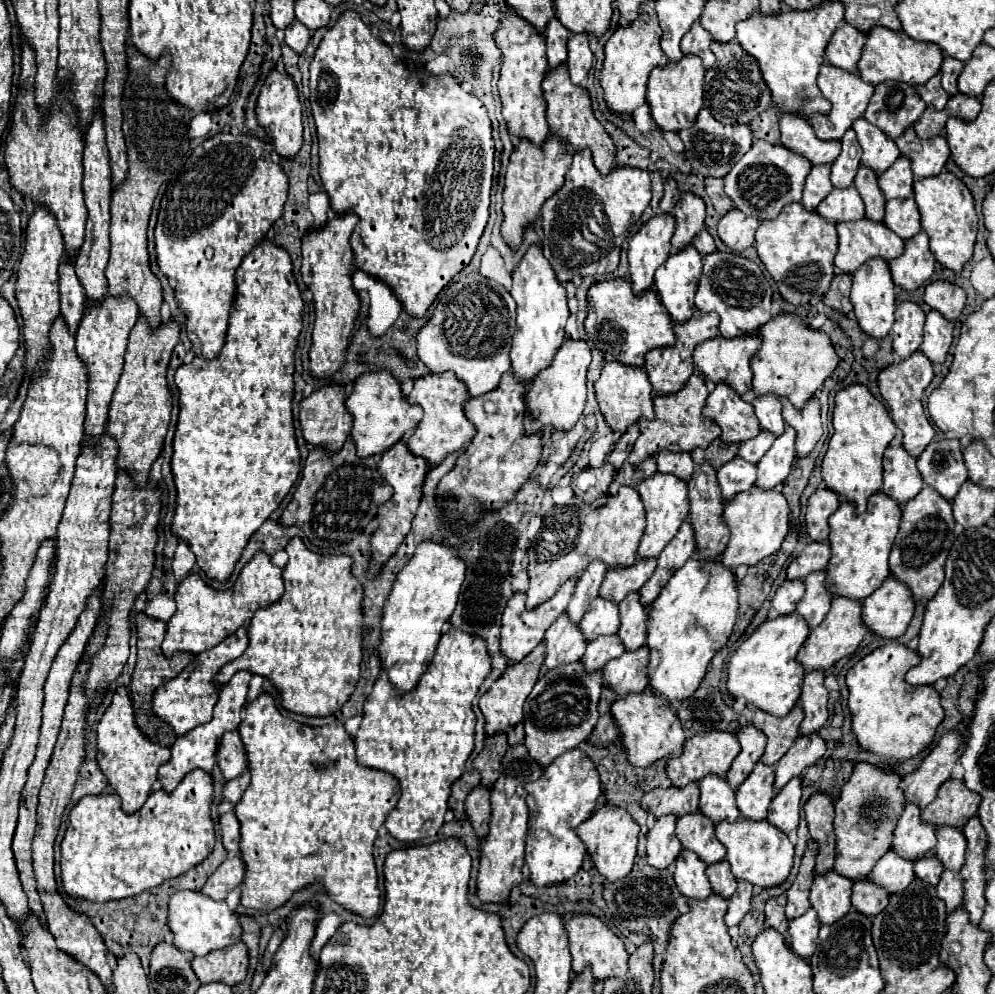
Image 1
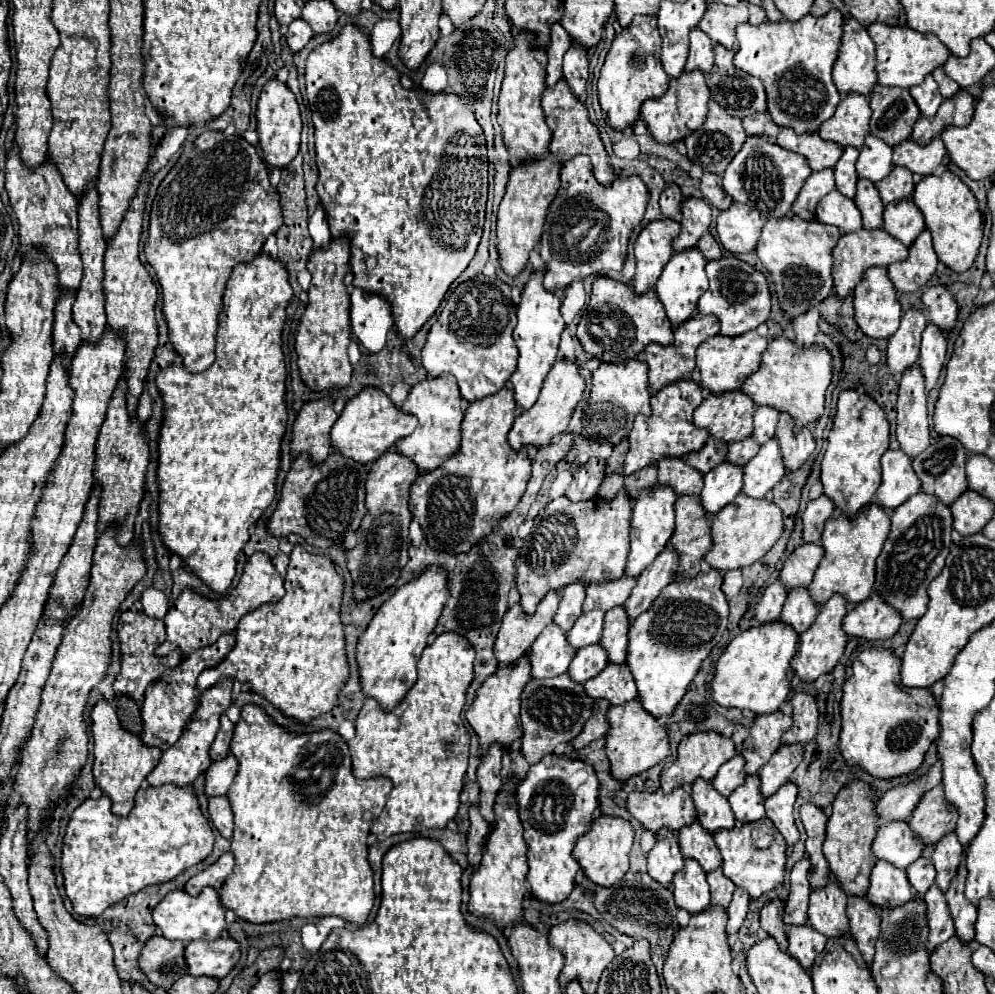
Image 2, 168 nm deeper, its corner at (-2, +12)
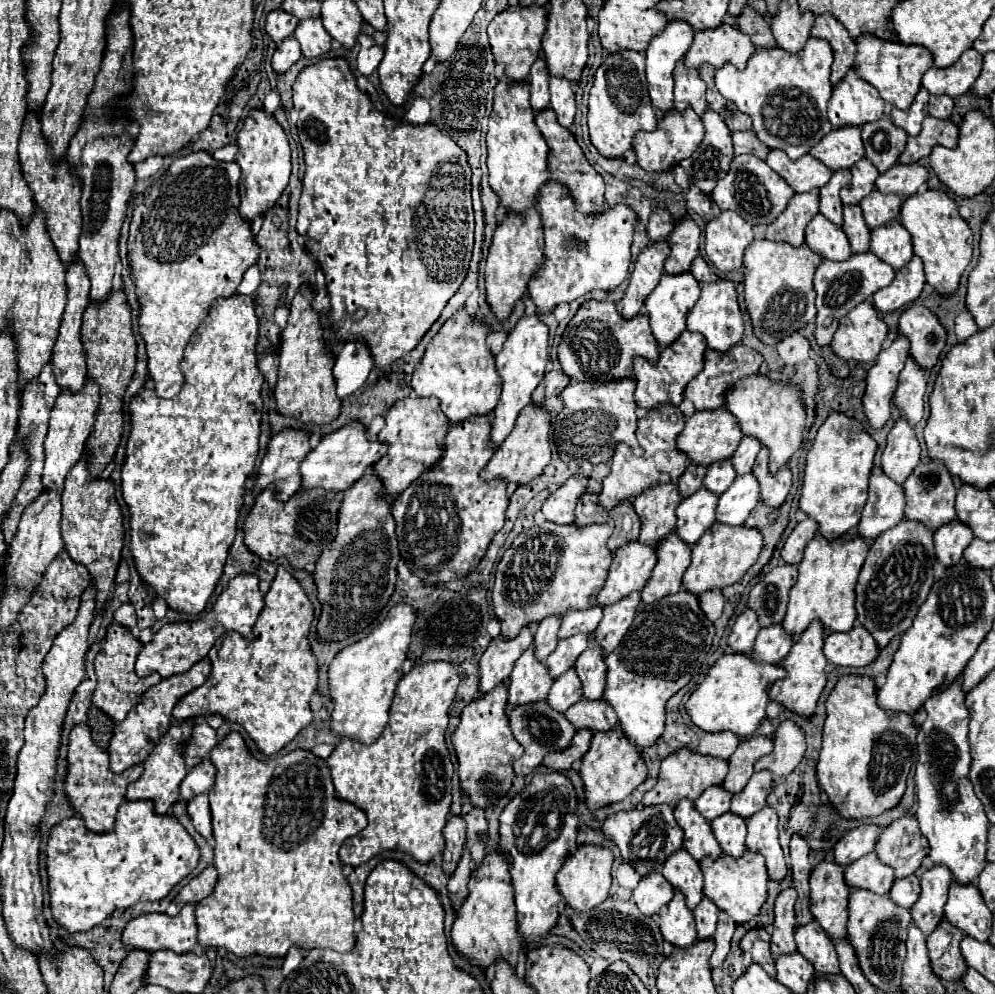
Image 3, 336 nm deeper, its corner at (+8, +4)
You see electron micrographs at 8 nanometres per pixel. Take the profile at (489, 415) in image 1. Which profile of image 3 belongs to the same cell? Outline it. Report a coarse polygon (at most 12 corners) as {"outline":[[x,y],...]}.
{"outline":[[490,416],[394,498],[400,556],[426,584],[472,572],[504,526],[506,480],[480,480]]}

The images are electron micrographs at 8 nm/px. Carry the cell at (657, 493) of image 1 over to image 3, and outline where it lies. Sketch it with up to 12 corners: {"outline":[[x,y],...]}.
{"outline":[[640,540],[620,546],[598,604],[642,590],[658,562]]}

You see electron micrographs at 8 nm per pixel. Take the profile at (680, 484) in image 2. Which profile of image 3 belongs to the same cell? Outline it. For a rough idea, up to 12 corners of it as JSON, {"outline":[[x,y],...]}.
{"outline":[[656,484],[634,500],[640,542],[656,546],[676,528],[682,496]]}

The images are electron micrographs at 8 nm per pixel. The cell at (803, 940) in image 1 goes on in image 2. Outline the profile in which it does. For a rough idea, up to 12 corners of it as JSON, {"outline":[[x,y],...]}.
{"outline":[[808,924],[788,928],[788,954],[810,972],[826,938]]}

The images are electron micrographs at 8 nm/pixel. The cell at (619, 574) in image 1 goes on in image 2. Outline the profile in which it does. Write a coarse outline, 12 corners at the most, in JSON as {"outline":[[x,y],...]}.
{"outline":[[636,578],[590,584],[582,612],[622,606]]}

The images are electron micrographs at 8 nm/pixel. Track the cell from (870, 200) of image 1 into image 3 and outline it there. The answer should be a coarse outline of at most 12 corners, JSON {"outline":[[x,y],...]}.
{"outline":[[858,204],[844,206],[852,252],[866,252],[870,228]]}

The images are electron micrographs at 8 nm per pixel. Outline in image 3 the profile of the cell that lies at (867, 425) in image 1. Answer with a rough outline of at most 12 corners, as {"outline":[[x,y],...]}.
{"outline":[[830,412],[800,508],[834,540],[860,522],[878,444]]}

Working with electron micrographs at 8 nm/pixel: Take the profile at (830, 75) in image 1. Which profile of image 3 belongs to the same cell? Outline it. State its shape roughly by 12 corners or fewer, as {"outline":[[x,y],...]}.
{"outline":[[832,128],[810,152],[830,170],[864,156],[860,128]]}

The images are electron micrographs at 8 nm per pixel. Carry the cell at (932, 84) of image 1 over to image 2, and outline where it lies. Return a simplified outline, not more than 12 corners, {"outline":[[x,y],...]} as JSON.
{"outline":[[926,76],[910,94],[922,116],[934,116],[942,104],[938,84]]}

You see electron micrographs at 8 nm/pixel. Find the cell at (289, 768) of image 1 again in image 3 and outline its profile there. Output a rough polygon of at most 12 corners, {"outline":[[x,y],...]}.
{"outline":[[212,752],[198,944],[352,950],[326,760]]}

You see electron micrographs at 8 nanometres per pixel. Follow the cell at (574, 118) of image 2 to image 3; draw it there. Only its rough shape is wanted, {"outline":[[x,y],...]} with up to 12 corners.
{"outline":[[552,108],[534,116],[548,170],[578,210],[604,210],[602,176]]}

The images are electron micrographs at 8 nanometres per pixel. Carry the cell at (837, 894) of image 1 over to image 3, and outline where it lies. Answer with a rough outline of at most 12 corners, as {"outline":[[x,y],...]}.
{"outline":[[816,924],[796,926],[796,946],[818,972],[840,972],[834,942]]}

